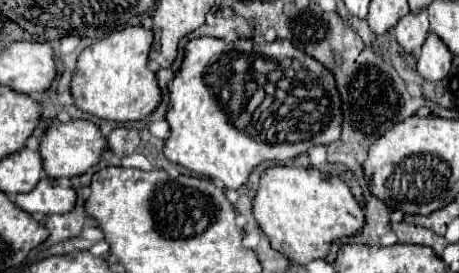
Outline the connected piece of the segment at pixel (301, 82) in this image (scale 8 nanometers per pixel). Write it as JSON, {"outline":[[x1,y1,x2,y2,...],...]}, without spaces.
{"outline":[[199,37,191,39,183,53,181,69,167,83,169,109,165,121,171,133,163,145,165,159,197,175,217,179,225,189,239,189,253,167,263,161,287,161,309,147,339,139,343,117,333,75,289,41,253,43,251,39,239,39,235,45,225,39]]}

